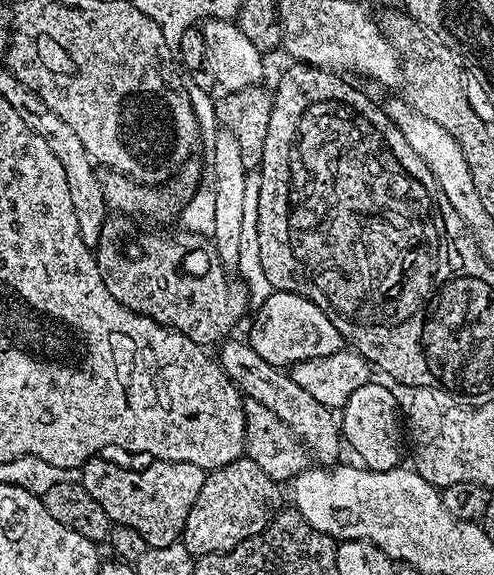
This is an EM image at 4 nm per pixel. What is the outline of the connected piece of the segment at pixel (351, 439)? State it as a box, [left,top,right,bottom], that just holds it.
[340,380,404,471]

